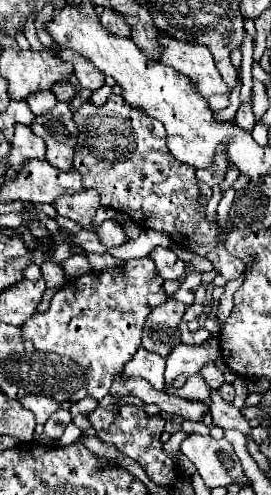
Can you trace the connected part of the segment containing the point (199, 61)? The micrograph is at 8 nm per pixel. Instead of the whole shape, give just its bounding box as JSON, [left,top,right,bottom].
[159,36,229,96]

